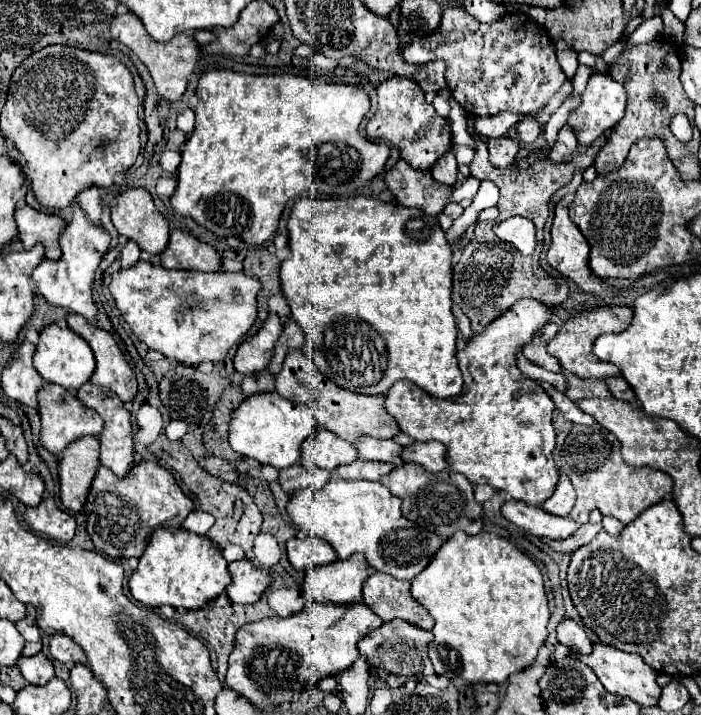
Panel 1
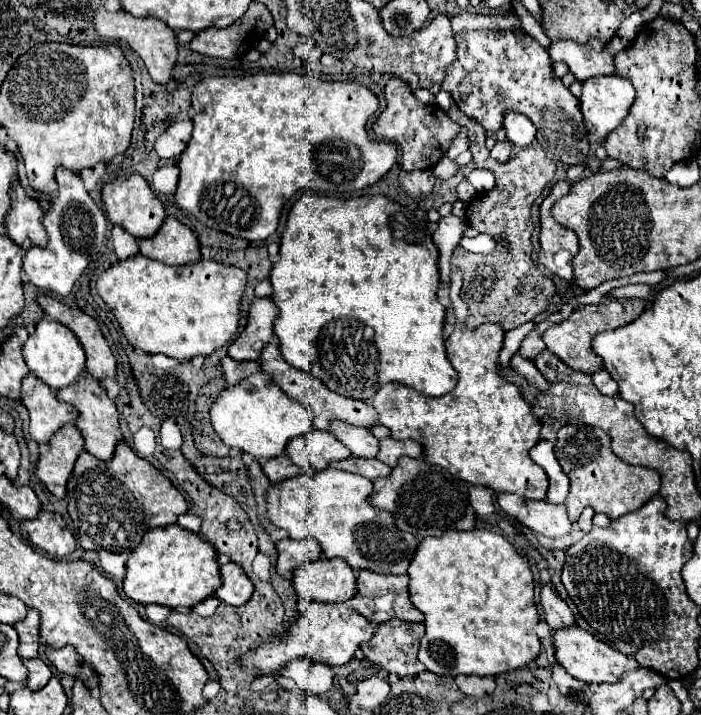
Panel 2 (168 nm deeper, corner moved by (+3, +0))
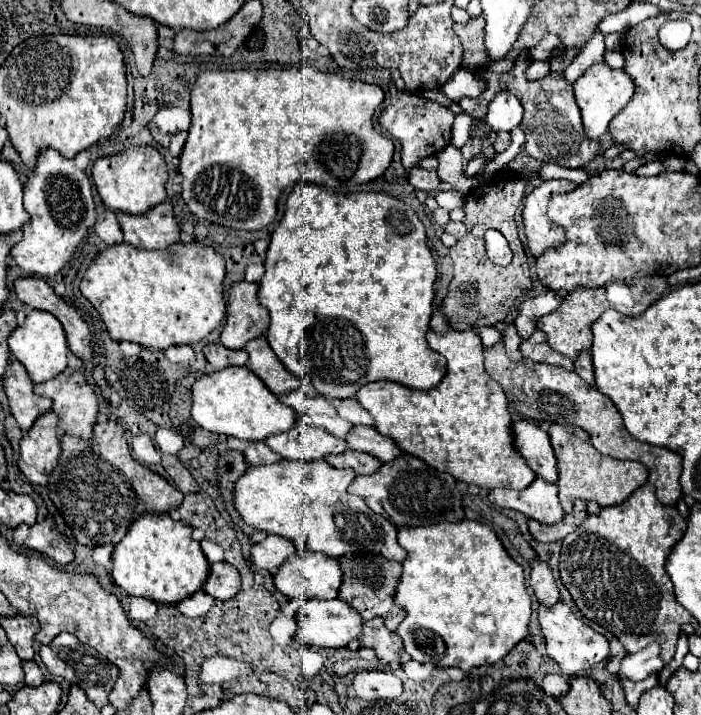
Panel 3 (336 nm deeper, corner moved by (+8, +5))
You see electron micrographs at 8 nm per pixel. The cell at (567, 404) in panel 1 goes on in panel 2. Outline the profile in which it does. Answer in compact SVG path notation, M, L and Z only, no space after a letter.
M515 354L513 356L513 360L511 360L511 366L513 366L513 370L519 374L519 376L523 376L531 386L535 386L537 390L547 390L547 386L549 386L549 382L543 378L543 374L535 368L535 364L533 362L527 362L523 356L519 356L519 354Z

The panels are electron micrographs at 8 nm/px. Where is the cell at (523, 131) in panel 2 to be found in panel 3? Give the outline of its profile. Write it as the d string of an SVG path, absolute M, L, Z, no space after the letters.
M502 91L490 101L486 123L494 131L512 131L514 127L520 125L520 121L522 121L522 105L518 97L514 97L510 91Z

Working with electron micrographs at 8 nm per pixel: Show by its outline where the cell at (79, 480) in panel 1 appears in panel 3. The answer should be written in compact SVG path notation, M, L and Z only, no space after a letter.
M48 411L42 413L30 431L20 441L18 469L34 485L46 485L54 461L58 461L58 417Z

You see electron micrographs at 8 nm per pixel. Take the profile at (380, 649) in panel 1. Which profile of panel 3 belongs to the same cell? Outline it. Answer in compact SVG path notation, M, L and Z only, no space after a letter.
M374 617L362 625L362 635L358 637L362 647L370 647L382 661L406 663L410 655L402 649L402 639L384 627L380 617Z

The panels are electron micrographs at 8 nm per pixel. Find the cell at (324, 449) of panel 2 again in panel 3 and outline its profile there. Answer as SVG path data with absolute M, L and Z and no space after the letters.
M298 419L292 429L266 437L264 443L284 459L296 461L314 461L322 459L324 455L338 455L348 449L344 439L338 439L316 425L302 423L302 419Z

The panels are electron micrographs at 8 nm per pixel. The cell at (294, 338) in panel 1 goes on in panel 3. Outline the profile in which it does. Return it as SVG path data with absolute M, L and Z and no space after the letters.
M226 367L210 375L202 375L194 381L190 399L190 415L202 429L244 441L264 441L268 435L288 431L298 417L298 413L282 405L248 367Z

